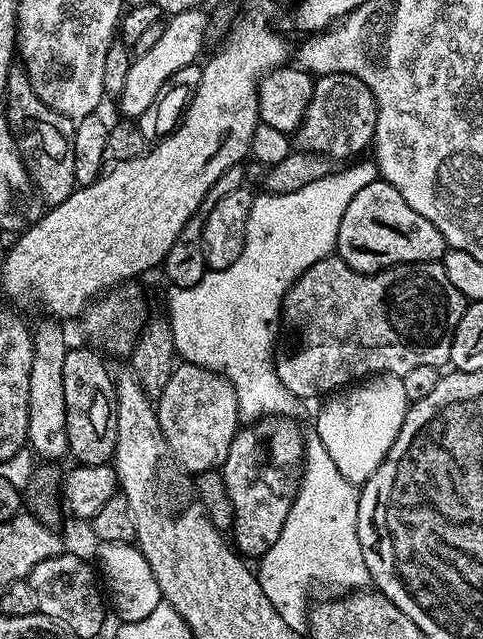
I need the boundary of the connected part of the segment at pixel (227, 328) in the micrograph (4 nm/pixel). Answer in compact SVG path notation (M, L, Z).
M353 161L345 170L337 169L298 192L270 194L260 192L250 204L250 216L246 220L246 240L242 244L242 256L230 264L230 268L208 270L190 288L172 288L168 294L166 317L172 325L172 335L176 345L176 354L195 366L223 374L234 388L238 400L240 417L244 420L270 418L273 416L292 416L297 412L298 400L288 391L286 384L278 380L274 347L278 341L280 316L284 309L284 299L288 290L318 260L329 257L336 249L338 224L342 224L342 215L346 207L366 184L377 181L378 171L375 161Z

